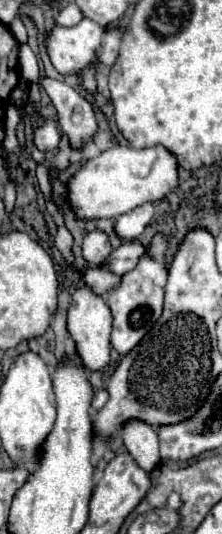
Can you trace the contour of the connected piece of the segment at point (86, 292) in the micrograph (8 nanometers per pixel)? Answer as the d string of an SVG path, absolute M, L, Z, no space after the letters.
M82 286L74 292L72 304L68 308L68 332L76 344L76 354L82 360L82 366L90 372L102 370L110 362L110 330L112 330L112 316L106 302L92 294L88 286Z

